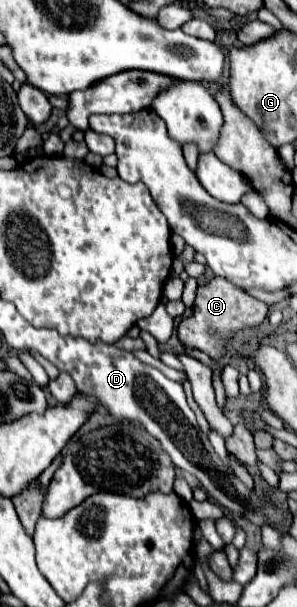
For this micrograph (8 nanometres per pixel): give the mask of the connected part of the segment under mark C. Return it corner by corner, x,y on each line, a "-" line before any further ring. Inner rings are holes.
210,279
206,285
198,287
196,303
194,303
194,315
188,319
182,319
178,325
178,339
184,347
198,349
208,353
210,357
222,355
222,339
230,337
234,331
240,331
244,327
254,327
264,321
268,315
270,305
250,297
244,291
238,291
232,283
226,283
226,279

